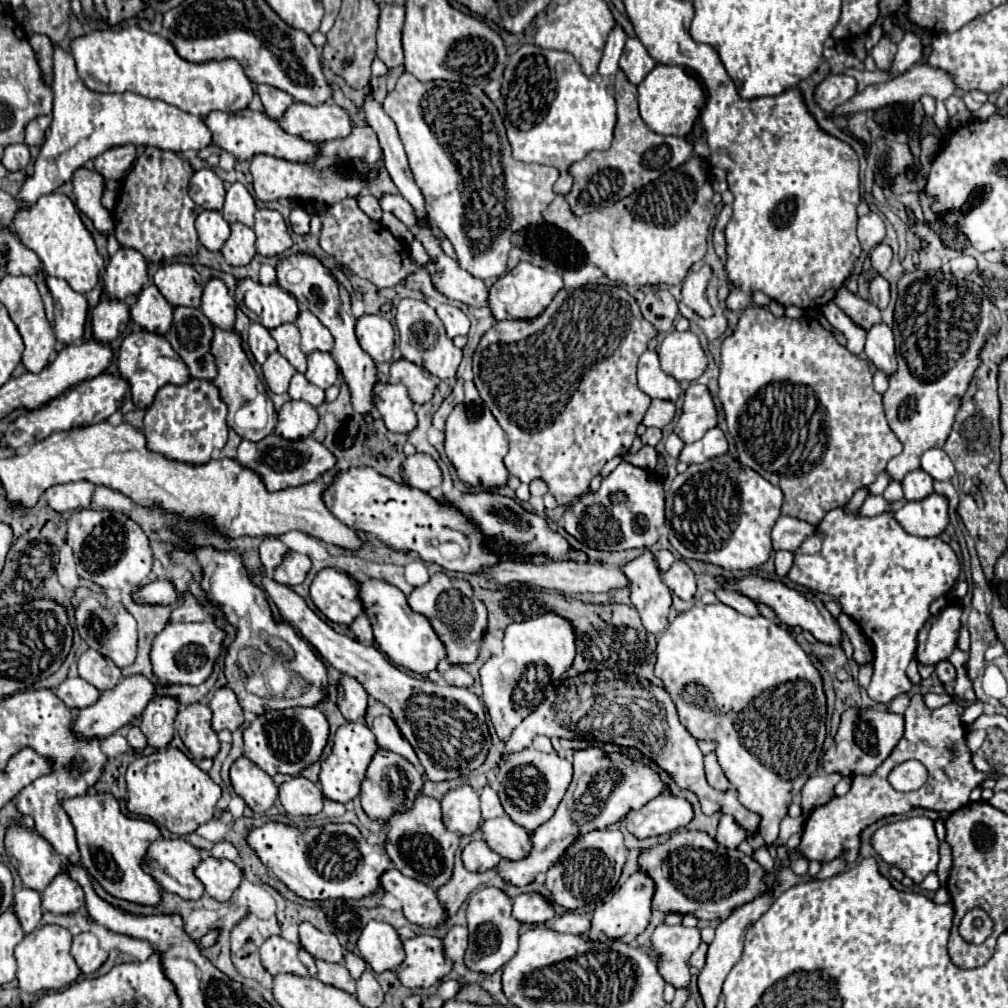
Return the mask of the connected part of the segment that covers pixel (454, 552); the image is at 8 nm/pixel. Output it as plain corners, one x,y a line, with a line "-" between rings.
349,467
347,471
339,471
333,477
333,483
323,491
323,501
325,501
327,509
341,523
355,529
357,533
363,531
363,533
375,537
377,541
385,543
387,547
395,549
395,551
415,551
423,561
437,563
447,571
463,571
463,573
475,571
477,573
477,571
481,571
481,567
499,563
497,555
487,553
483,549
485,539
483,539
481,531
463,513
459,513
455,507
439,503
437,499
433,499
431,495
427,495
419,489
395,483
389,477
383,477
381,473
377,473
371,467

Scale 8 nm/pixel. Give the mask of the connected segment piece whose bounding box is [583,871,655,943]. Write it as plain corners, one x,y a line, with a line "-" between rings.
641,871
633,873
627,879
627,883
623,883
617,889
617,893
613,893
605,903
595,907
593,917
591,917
591,929
589,929
587,935
583,935
583,939
587,939
587,941
601,941
601,939
597,939
597,935
599,937
605,935
607,939
619,939
623,943
631,943
639,933
645,931
645,927
649,923
653,891
655,891
655,885
645,873
641,873

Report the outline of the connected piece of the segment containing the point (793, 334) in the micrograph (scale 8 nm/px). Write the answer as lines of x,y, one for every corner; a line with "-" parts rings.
749,307
741,313
739,325
733,331
733,335
729,335
723,345
721,345
721,375
719,375
719,401
723,405
725,411
725,421
727,421
727,429
735,441
737,453
739,453
739,463
743,463
745,467
751,467
753,471
757,471
759,475
763,475
769,483
781,487
783,491
783,507
781,507
781,515
789,515
789,517
797,517
803,519
811,525
817,525
819,519
823,519
823,515
827,511
831,511
831,507
841,507
845,505
851,495
861,489
871,485
877,475
881,475
887,467
887,461
895,455
901,453
901,443
897,441
895,433
889,429
887,419
885,419
885,411
883,411
883,397
875,393
873,389
873,375
869,371
869,363
851,355
843,345
837,343
835,335
827,329
821,327
821,323
817,319
777,319
771,311
763,309
763,307

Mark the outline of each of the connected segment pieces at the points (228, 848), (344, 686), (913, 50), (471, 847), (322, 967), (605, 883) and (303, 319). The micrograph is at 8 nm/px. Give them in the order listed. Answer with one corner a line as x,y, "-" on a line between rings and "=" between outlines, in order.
225,841
217,843
217,845
213,845
211,853
215,859
227,859
227,861
233,861
235,865
241,865
241,855
237,853
237,849
231,843
225,843
=
343,675
337,691
337,707
347,721
363,721
367,711
365,687
357,679
=
913,31
905,33
905,37
899,41
897,45
897,55
893,59
893,65
891,65
891,73
893,75
903,75
909,67
913,67
923,55
923,43
921,43
921,37
=
471,841
467,847
463,847
461,859
469,871
489,871
501,861
501,857
489,849
485,841
=
315,961
317,963
317,979
321,979
325,985
343,989
351,995
355,995
355,981
351,979
349,971
345,969
345,965
335,965
335,963
325,963
325,961
=
591,831
579,835
573,845
561,855
561,859
547,871
545,887
553,895
553,903
575,911
585,905
593,905
607,897
607,893
615,887
621,869
625,865
625,845
623,835
619,831
=
301,311
295,325
301,331
301,349
305,355
313,351
331,351
333,349
333,337
329,329
309,311

